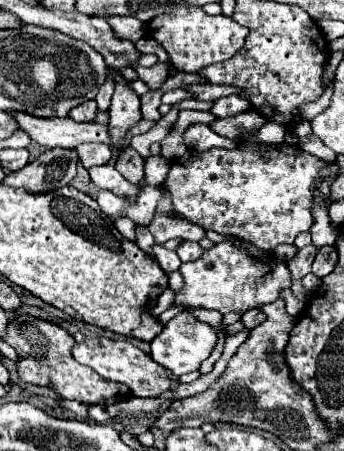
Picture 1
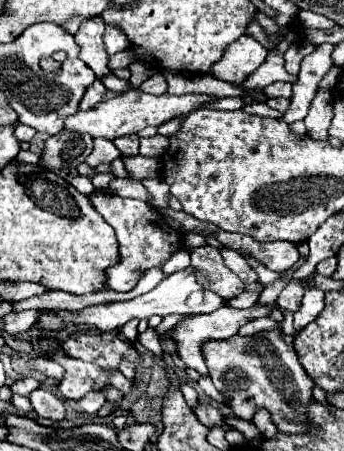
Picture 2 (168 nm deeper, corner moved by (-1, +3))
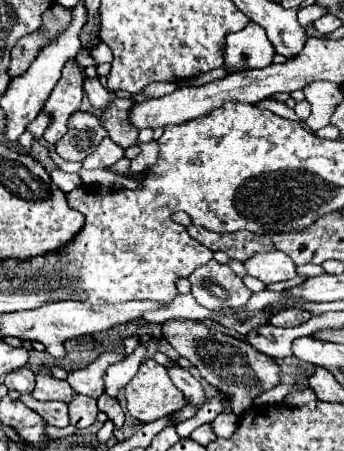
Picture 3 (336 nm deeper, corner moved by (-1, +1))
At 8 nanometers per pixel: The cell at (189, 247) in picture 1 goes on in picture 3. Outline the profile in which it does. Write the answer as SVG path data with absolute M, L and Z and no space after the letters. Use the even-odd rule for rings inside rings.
M211 259L207 265L195 269L189 277L191 293L199 305L207 309L225 309L225 307L243 307L251 297L251 291L243 285L243 279L237 277L227 265Z

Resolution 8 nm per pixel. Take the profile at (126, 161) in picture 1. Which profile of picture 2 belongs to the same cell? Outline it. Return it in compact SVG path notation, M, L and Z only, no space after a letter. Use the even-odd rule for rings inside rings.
M123 135L123 137L113 139L113 143L121 151L123 157L131 157L131 155L139 153L139 137L137 135Z

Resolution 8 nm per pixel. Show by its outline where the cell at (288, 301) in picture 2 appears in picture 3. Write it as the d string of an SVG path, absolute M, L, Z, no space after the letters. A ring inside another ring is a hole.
M291 307L291 309L285 309L279 315L271 317L271 325L275 325L275 327L297 327L297 325L305 323L309 317L311 317L309 311Z

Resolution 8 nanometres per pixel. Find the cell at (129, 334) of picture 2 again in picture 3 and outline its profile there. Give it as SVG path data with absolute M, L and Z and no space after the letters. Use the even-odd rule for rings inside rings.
M105 351L105 353L101 353L91 365L87 365L87 367L71 373L71 375L67 377L67 381L69 381L69 385L71 385L73 389L77 389L77 393L83 393L83 395L87 395L87 397L97 399L99 395L104 393L103 371L105 371L109 365L113 365L113 363L117 363L117 361L123 361L125 357L127 357L125 353Z

